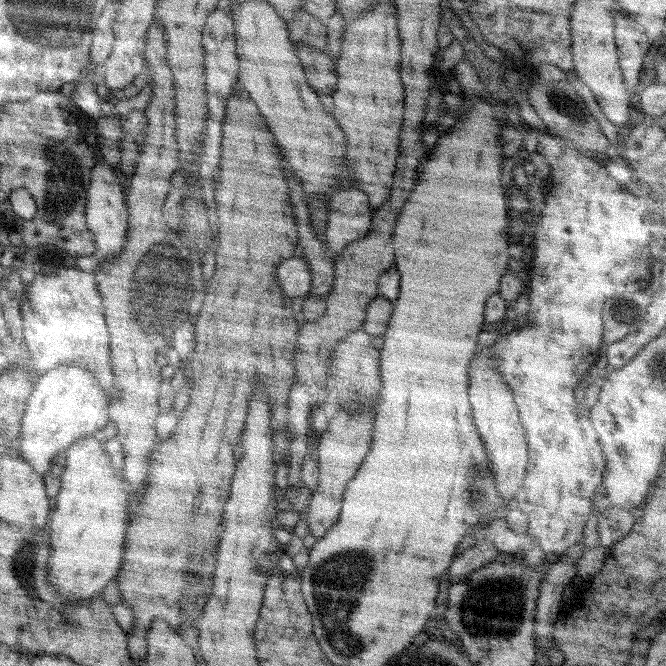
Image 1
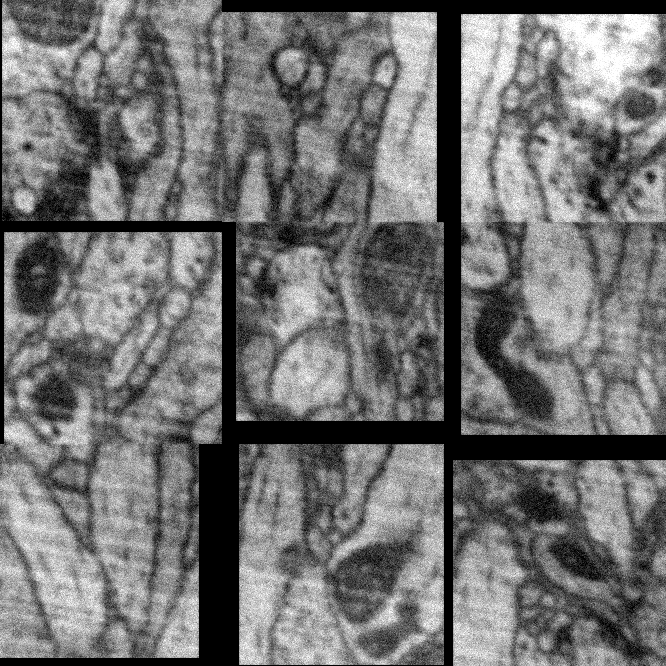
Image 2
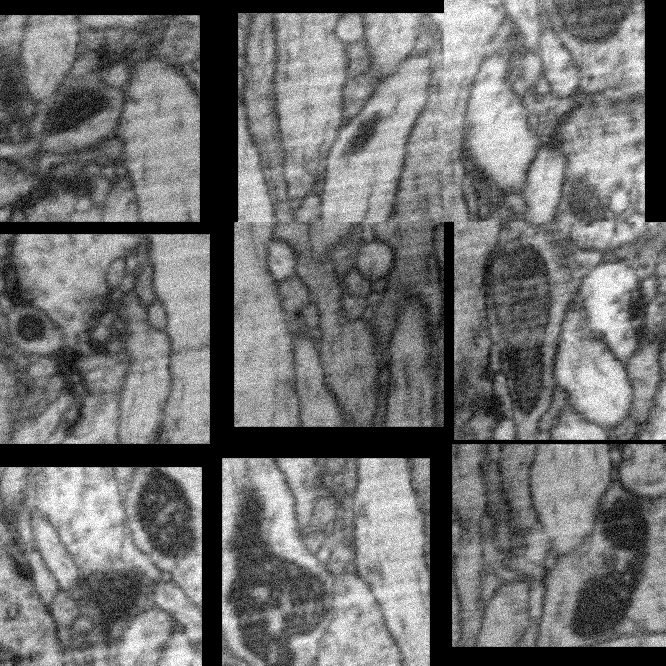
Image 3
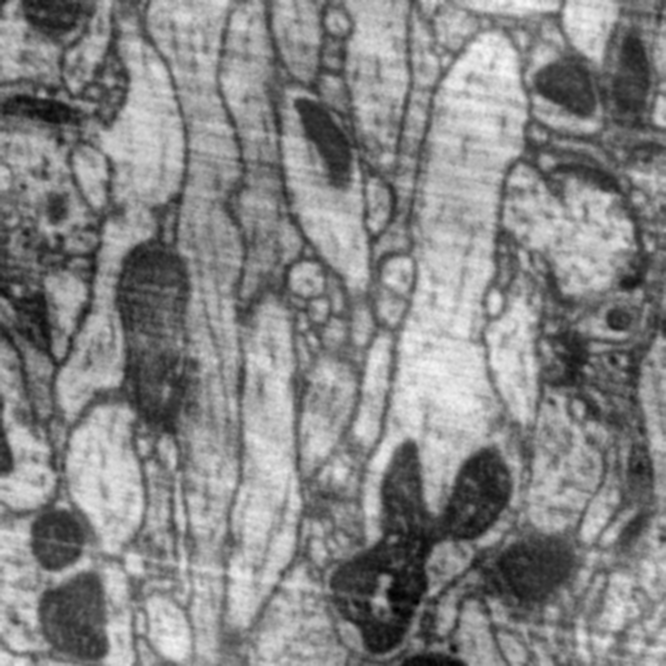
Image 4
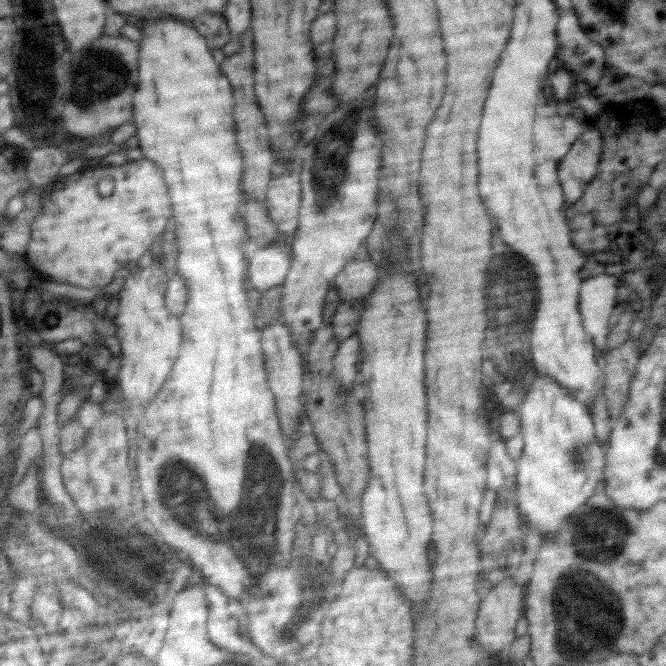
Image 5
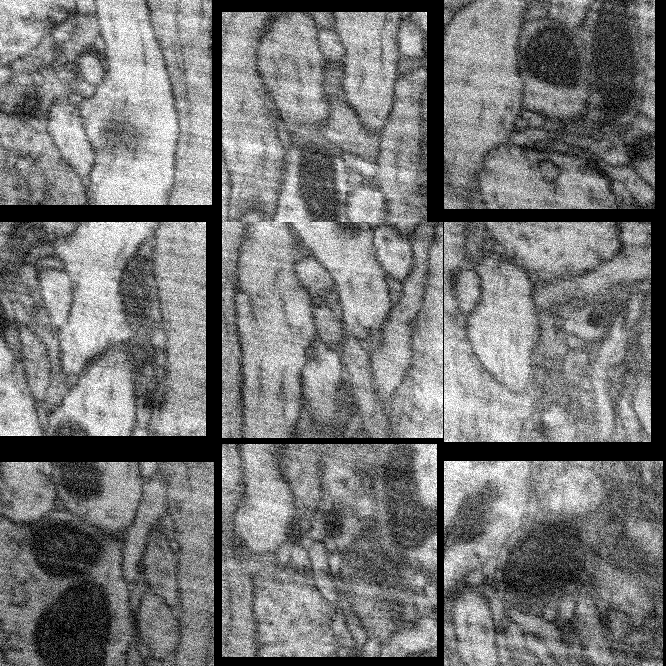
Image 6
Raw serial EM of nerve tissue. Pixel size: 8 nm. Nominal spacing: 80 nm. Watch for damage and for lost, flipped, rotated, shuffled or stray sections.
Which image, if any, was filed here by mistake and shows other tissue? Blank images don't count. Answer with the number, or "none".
none

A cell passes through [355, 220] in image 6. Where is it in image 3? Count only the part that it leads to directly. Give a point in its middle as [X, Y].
[307, 214]

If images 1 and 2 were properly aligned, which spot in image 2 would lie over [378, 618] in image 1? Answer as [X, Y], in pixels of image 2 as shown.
[395, 617]

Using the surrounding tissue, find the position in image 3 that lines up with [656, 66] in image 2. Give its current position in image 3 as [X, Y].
[13, 286]

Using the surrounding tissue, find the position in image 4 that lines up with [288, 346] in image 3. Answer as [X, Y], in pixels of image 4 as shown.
[389, 363]

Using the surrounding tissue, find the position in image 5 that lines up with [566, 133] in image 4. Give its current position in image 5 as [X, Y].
[99, 133]

